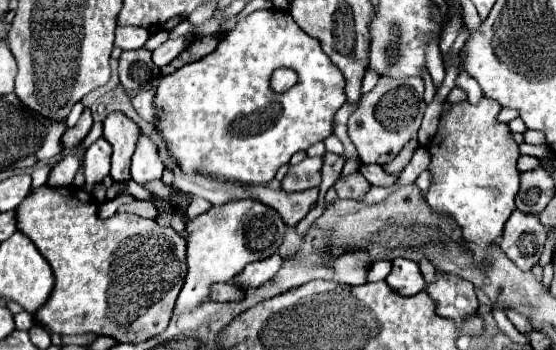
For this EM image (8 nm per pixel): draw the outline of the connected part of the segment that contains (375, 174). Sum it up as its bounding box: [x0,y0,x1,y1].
[357,165,399,185]

